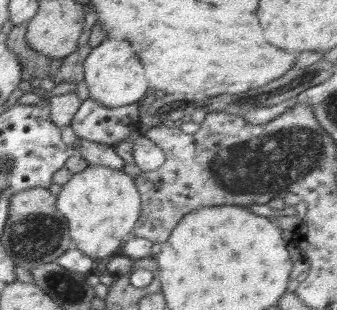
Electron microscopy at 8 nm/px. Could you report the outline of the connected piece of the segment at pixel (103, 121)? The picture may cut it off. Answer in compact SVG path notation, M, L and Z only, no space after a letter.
M92 97L80 103L78 112L70 121L73 131L80 139L118 145L134 130L140 128L140 102L106 108Z

